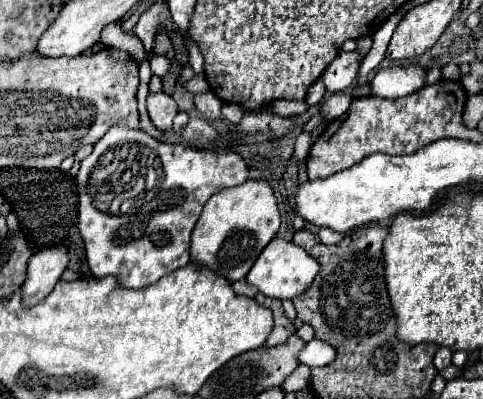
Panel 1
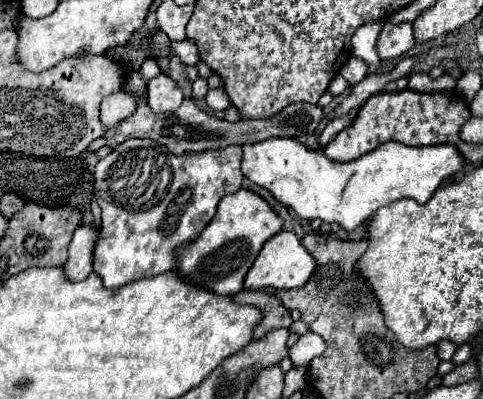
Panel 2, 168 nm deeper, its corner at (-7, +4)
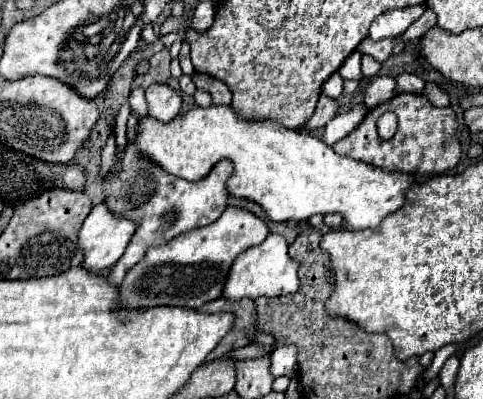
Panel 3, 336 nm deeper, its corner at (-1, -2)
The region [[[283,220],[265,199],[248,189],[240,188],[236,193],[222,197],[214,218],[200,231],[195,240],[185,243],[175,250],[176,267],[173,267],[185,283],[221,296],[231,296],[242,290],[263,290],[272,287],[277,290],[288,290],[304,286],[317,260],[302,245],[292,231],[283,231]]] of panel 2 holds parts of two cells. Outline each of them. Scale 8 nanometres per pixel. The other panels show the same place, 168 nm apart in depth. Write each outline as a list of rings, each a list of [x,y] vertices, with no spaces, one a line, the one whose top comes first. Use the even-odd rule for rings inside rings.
[[[240,188],[236,193],[222,197],[214,218],[200,231],[195,240],[175,250],[177,264],[173,267],[173,272],[183,278],[185,283],[216,293],[216,295],[231,296],[239,293],[243,290],[246,273],[258,257],[260,249],[270,237],[283,230],[283,224],[282,218],[275,213],[265,199],[246,188]]]
[[[283,231],[276,233],[264,243],[258,257],[254,260],[243,283],[243,290],[263,290],[265,287],[272,287],[277,290],[288,290],[304,286],[313,269],[315,269],[317,260],[313,260],[312,255],[302,245],[301,238],[298,238],[292,231]]]

